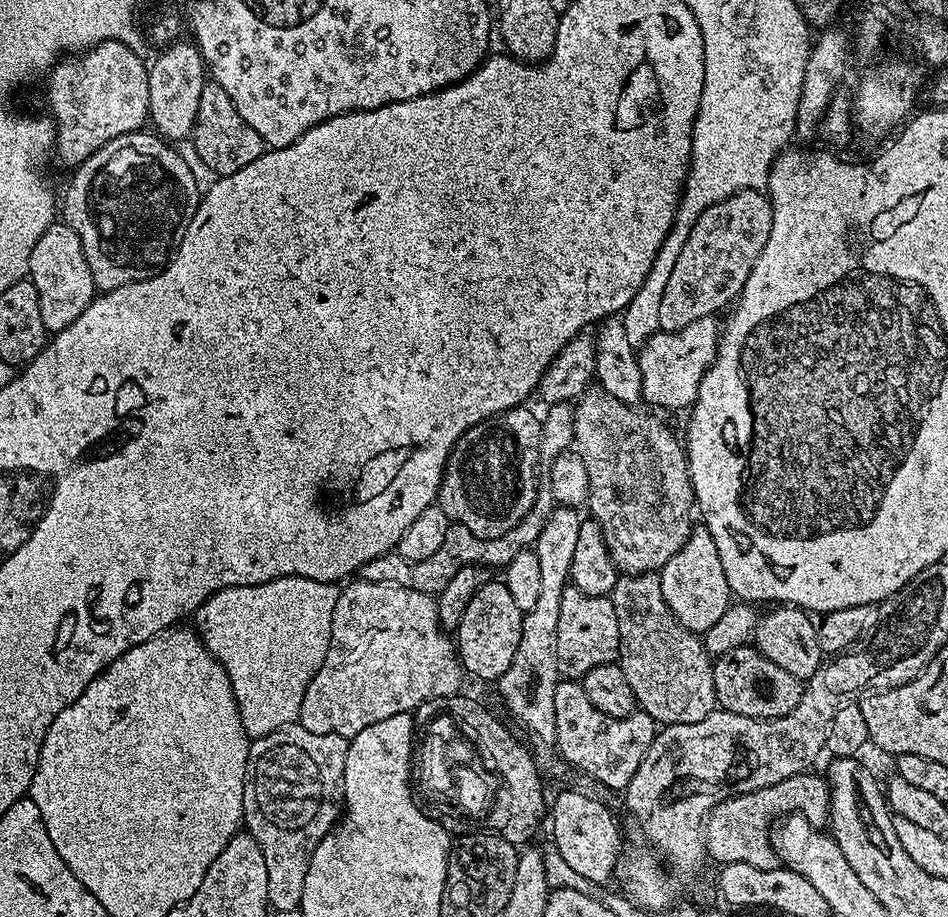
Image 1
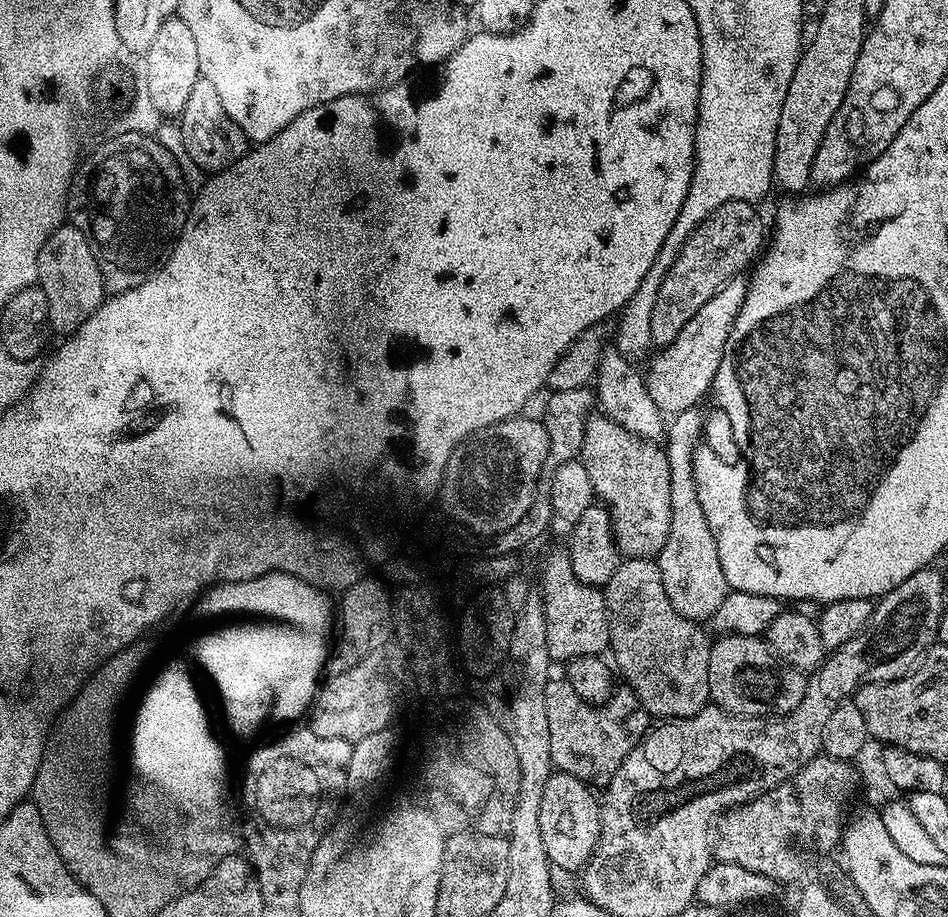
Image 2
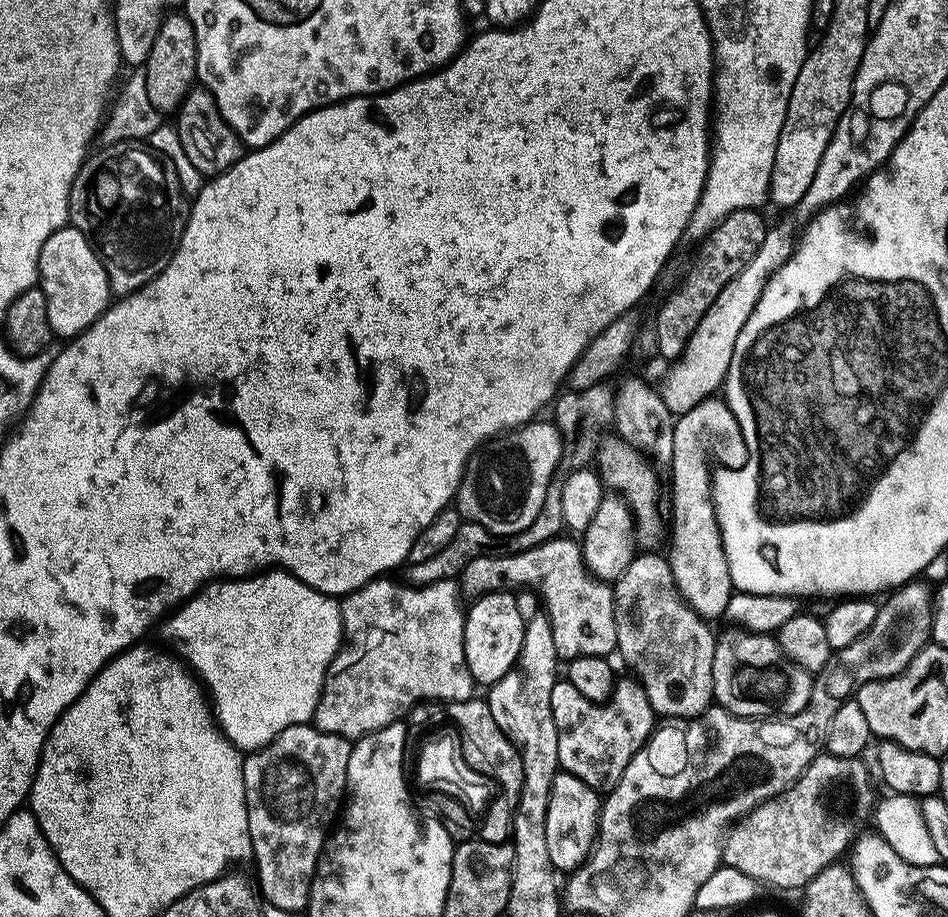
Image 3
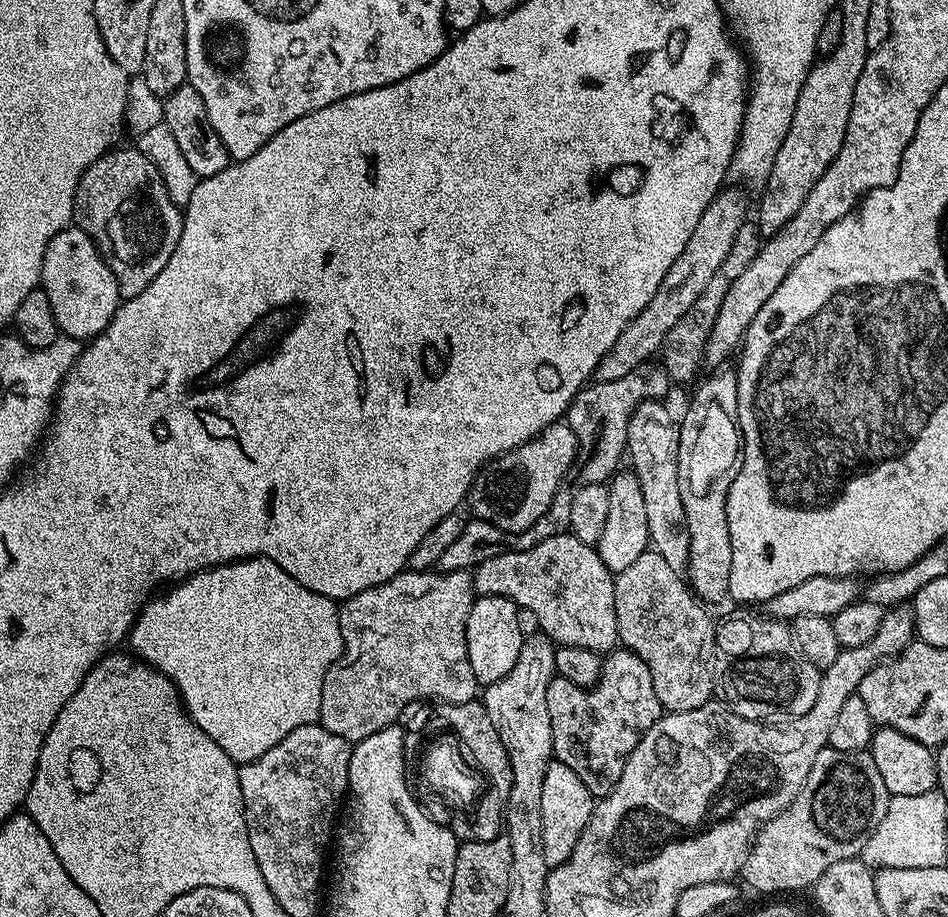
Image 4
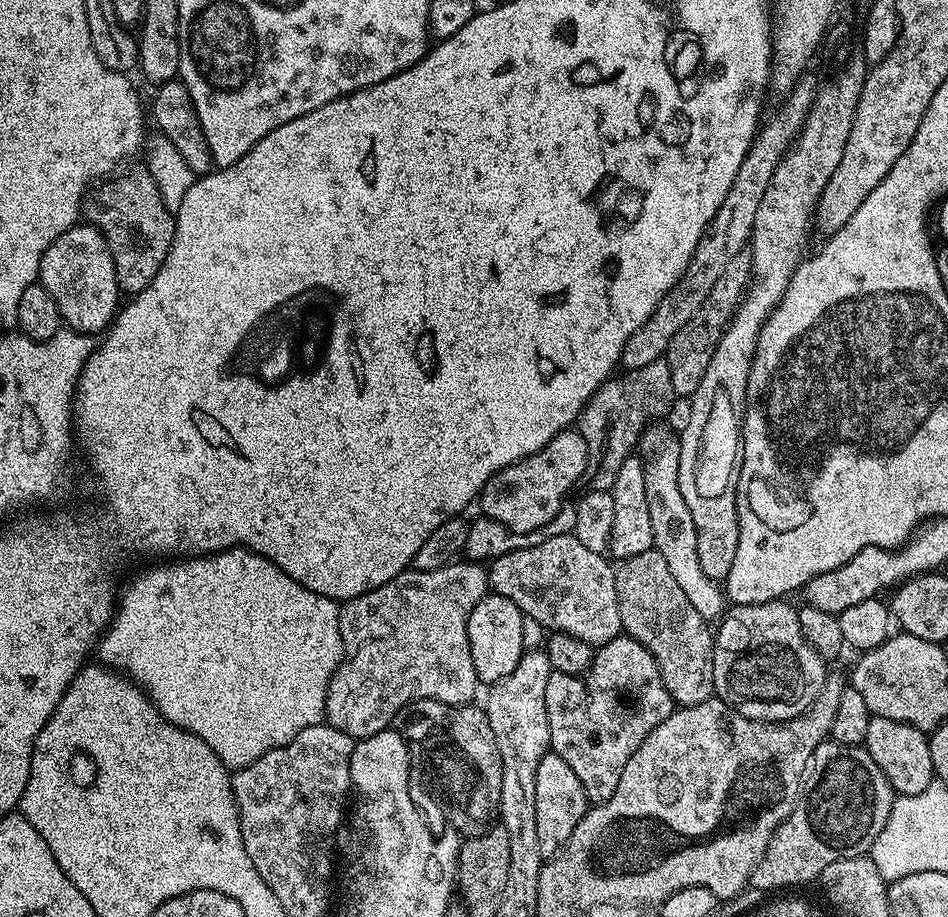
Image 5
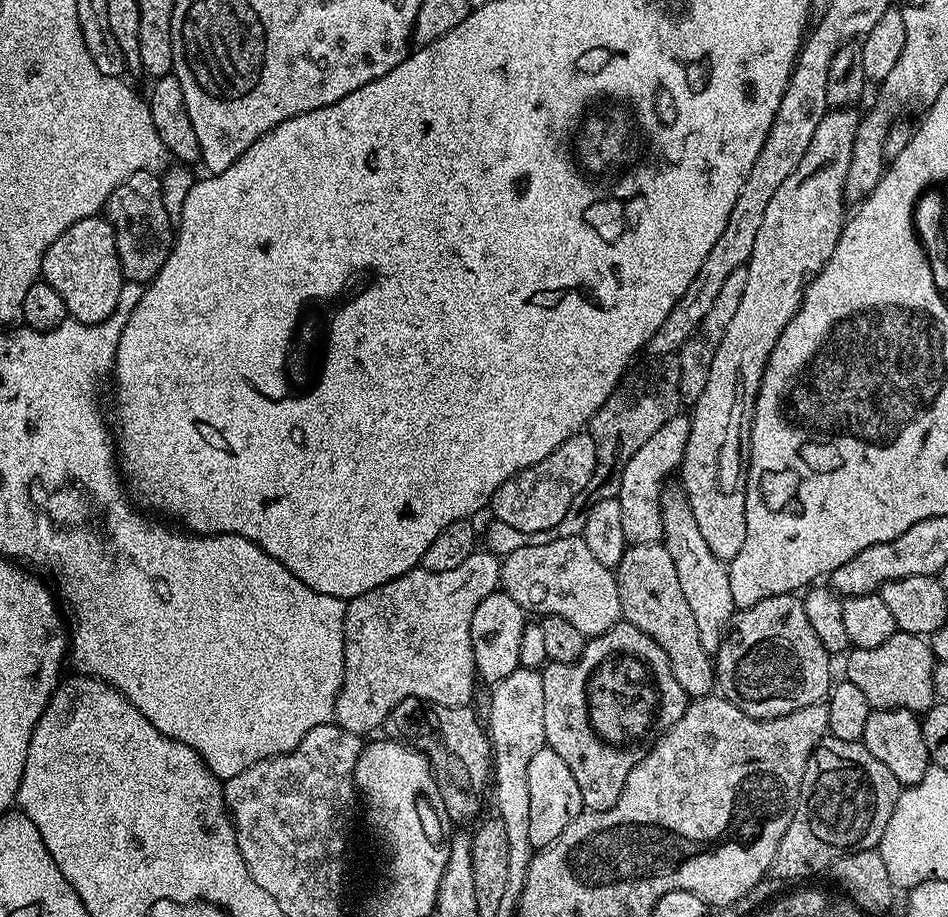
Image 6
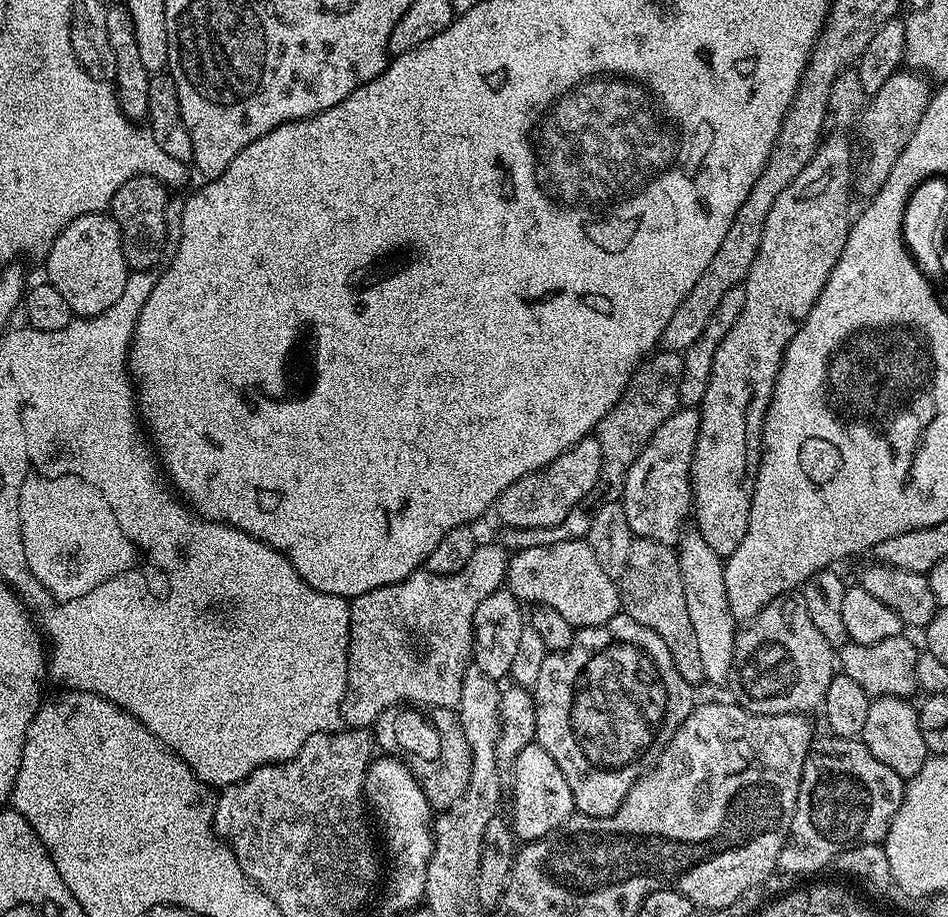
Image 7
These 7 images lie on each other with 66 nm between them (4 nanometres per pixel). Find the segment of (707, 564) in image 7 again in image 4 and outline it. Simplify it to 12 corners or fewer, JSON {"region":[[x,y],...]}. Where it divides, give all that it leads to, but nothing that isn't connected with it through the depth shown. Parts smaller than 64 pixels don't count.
{"region":[[660,400],[634,410],[632,459],[651,547],[687,573],[680,425]]}

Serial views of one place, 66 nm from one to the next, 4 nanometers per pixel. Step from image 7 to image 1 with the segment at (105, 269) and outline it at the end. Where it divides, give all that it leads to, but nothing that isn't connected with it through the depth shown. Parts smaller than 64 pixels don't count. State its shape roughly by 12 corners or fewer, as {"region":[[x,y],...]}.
{"region":[[53,222],[30,254],[42,326],[66,330],[98,295],[78,234]]}

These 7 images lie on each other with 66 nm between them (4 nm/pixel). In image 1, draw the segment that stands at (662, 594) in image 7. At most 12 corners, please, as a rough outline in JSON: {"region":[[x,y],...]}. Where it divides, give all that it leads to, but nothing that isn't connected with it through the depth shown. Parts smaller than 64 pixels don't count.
{"region":[[621,575],[618,663],[657,725],[717,711],[713,657],[659,575]]}

